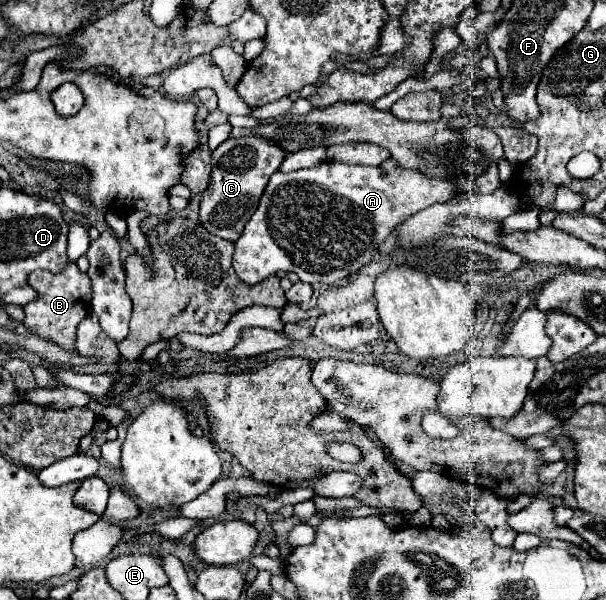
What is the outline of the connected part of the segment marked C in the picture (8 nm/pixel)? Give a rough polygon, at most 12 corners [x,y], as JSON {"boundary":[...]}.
{"boundary":[[259,137],[211,153],[201,225],[237,241],[285,153]]}

